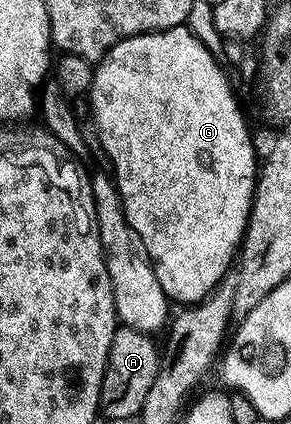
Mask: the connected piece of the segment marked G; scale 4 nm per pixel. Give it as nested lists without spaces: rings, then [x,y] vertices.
[[[189,27],[169,28],[163,32],[142,32],[122,40],[112,46],[109,52],[97,61],[94,70],[94,81],[90,87],[88,104],[94,107],[94,120],[98,123],[96,135],[102,144],[104,156],[110,159],[114,167],[112,179],[118,185],[118,193],[122,199],[122,213],[132,230],[140,238],[142,250],[150,260],[152,270],[156,274],[156,282],[164,290],[171,301],[179,300],[179,305],[196,304],[203,300],[215,286],[231,271],[242,246],[242,235],[246,232],[246,223],[250,220],[250,203],[254,200],[256,183],[256,160],[254,164],[254,144],[250,141],[250,132],[246,129],[246,120],[242,117],[242,108],[234,97],[234,88],[226,77],[227,69],[214,61],[214,56],[202,45],[198,36],[189,32]]]

